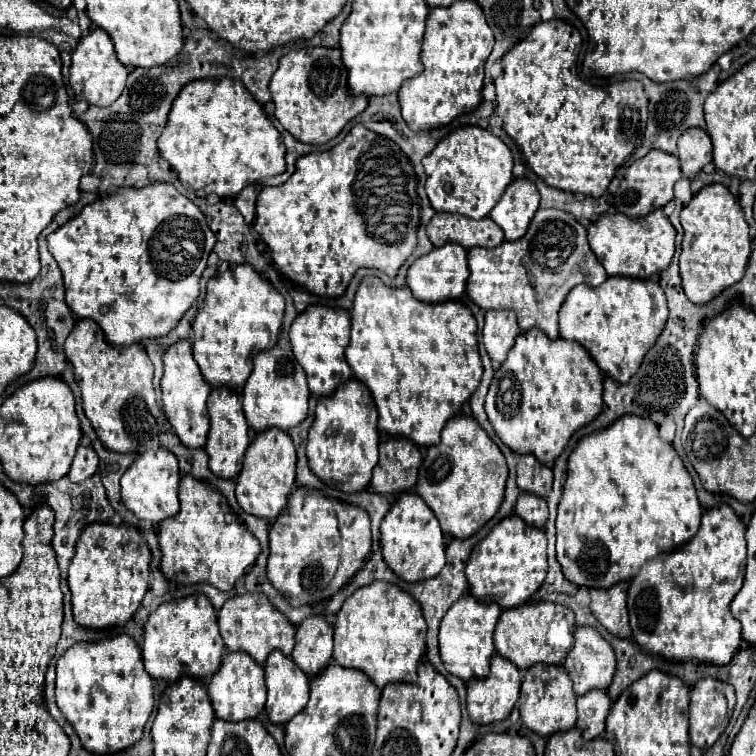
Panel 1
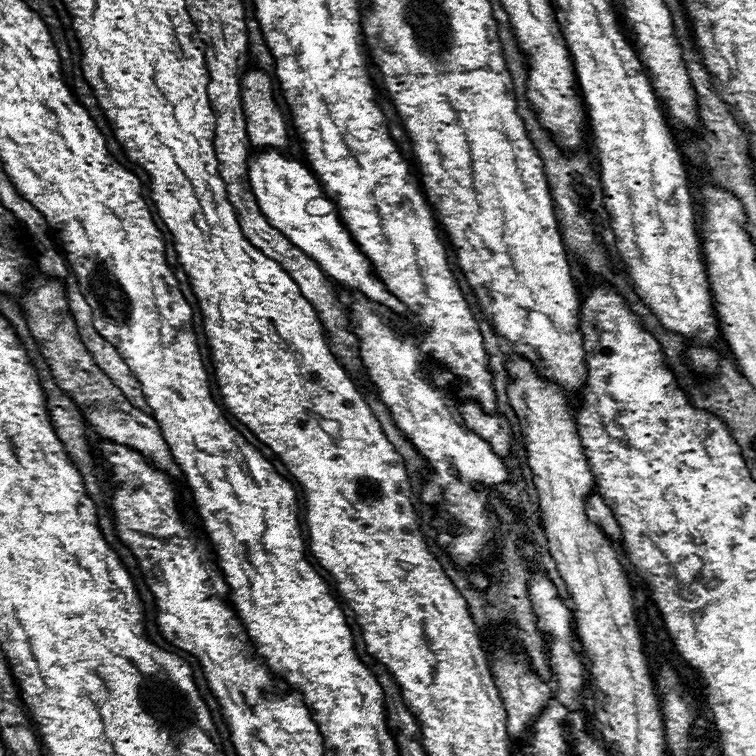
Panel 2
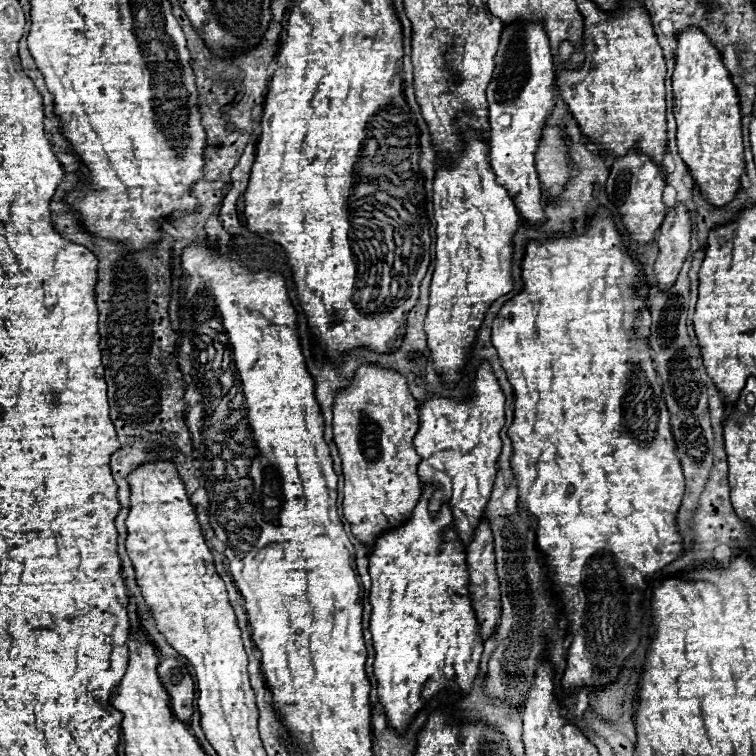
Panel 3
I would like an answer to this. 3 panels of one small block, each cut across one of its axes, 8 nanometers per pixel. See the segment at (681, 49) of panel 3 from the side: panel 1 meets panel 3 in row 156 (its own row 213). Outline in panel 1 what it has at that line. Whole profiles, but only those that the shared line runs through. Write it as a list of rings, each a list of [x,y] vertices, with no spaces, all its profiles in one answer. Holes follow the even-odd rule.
[[[708,184],[694,194],[692,202],[684,206],[680,220],[684,226],[680,252],[682,288],[694,304],[708,304],[744,276],[752,252],[748,224],[738,200],[722,184]]]

